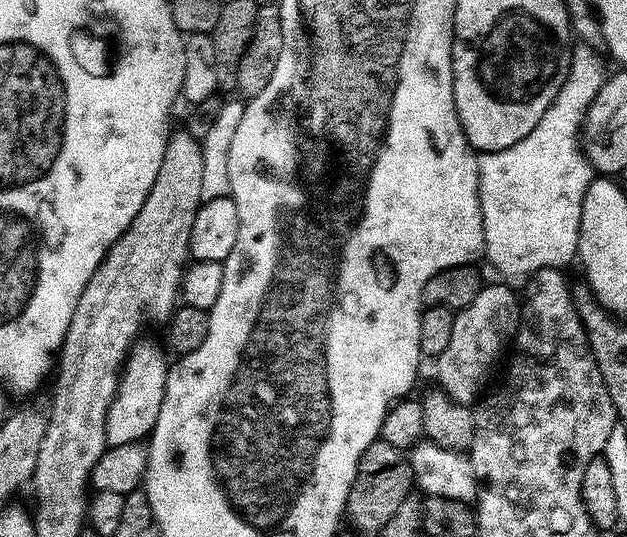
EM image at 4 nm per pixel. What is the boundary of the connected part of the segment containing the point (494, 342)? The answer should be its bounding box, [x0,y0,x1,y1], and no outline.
[435,285,519,404]

